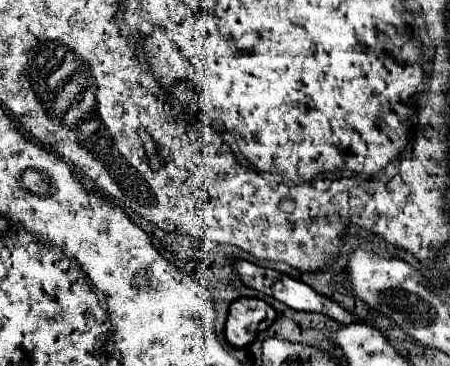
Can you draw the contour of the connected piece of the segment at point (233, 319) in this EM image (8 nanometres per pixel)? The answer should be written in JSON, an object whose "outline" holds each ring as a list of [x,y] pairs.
{"outline":[[[238,298],[230,306],[226,320],[226,340],[234,348],[250,346],[258,332],[264,332],[272,326],[276,312],[264,300],[258,298]]]}

